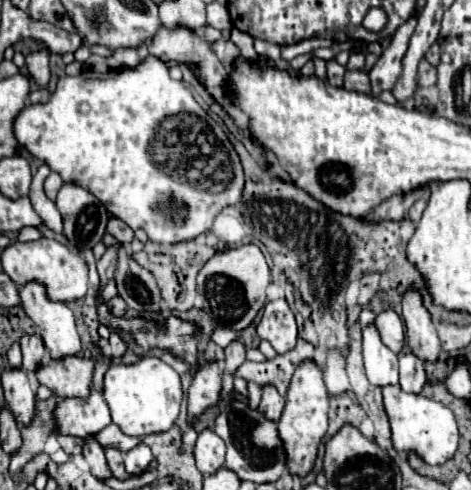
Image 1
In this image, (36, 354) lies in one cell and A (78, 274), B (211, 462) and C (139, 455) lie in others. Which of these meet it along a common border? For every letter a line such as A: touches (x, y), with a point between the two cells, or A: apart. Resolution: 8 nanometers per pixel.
A: apart
B: apart
C: apart

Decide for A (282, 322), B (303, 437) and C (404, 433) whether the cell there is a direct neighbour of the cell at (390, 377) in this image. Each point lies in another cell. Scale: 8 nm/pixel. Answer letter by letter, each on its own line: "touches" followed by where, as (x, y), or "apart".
A: apart
B: apart
C: touches (390, 384)

